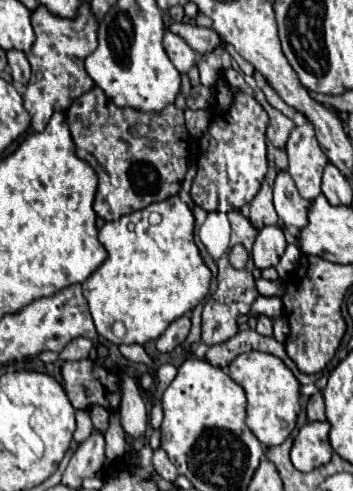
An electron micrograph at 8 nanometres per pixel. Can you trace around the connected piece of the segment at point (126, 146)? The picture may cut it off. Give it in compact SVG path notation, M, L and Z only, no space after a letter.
M95 86L71 104L67 122L77 146L77 156L87 160L99 176L95 212L103 220L117 220L153 202L163 202L181 190L187 172L189 132L183 110L177 106L167 106L161 114L119 108Z

